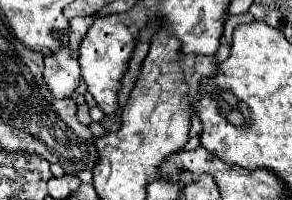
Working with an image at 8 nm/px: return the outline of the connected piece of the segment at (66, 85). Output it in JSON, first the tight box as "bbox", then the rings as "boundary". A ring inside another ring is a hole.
{"bbox":[45,46,81,98],"boundary":[[[61,46],[57,54],[45,58],[45,84],[55,98],[67,98],[81,82],[79,74],[79,48],[71,50],[69,46]]]}

